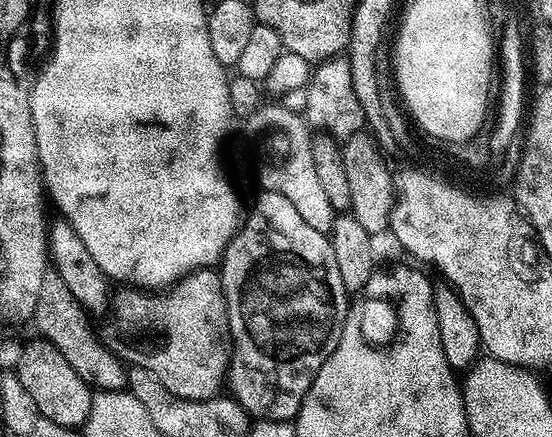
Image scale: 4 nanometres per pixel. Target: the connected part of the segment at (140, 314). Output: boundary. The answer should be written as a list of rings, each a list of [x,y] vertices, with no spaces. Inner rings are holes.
[[[215,267],[196,268],[171,285],[167,291],[145,290],[140,286],[124,286],[110,300],[112,313],[102,328],[102,339],[110,351],[125,365],[137,364],[154,374],[170,394],[187,400],[210,400],[225,387],[228,374],[230,341],[228,311],[222,291],[220,273]]]

